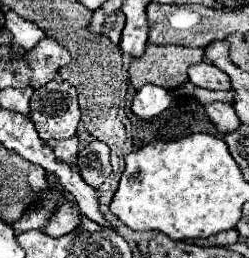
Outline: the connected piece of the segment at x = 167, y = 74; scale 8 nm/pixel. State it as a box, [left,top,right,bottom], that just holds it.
[129,44,203,90]

